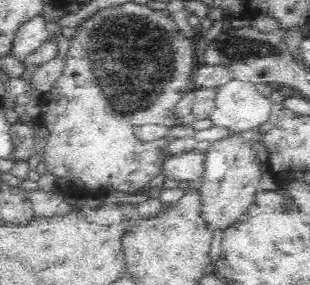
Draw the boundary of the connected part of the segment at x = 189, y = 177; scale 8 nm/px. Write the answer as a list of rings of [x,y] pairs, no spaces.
[[[196,149],[189,153],[168,156],[161,162],[160,171],[169,178],[180,181],[191,181],[198,184],[204,174],[204,155]]]

